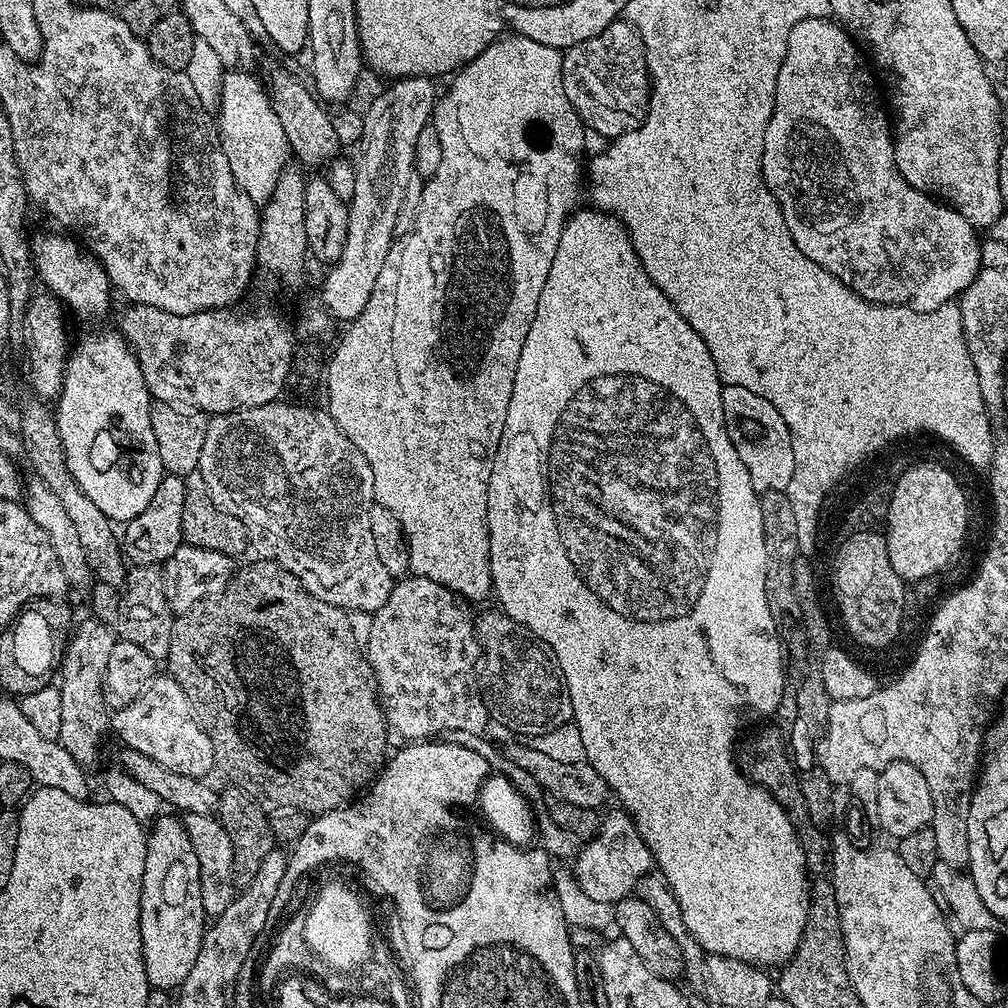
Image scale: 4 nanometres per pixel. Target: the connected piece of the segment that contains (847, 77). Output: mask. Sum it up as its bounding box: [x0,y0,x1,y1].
[762,18,982,312]

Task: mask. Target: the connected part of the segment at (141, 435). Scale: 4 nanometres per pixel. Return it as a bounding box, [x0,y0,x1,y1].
[54,331,166,521]

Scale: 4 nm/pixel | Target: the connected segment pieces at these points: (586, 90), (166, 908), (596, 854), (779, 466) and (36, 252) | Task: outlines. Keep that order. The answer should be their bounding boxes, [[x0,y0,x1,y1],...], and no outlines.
[[562,18,650,138],[140,816,206,993],[574,806,654,905],[720,384,794,494],[31,235,114,316]]

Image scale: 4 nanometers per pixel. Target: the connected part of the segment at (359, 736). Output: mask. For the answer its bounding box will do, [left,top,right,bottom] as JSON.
[166,558,390,814]

